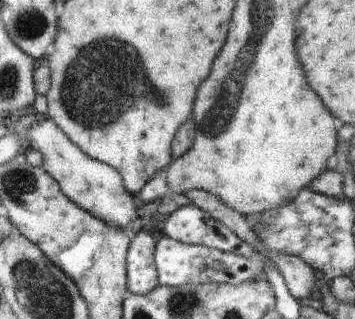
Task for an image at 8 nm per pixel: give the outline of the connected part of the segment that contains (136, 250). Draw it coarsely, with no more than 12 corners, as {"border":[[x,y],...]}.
{"border":[[143,229],[126,255],[127,290],[159,286],[154,239]]}

